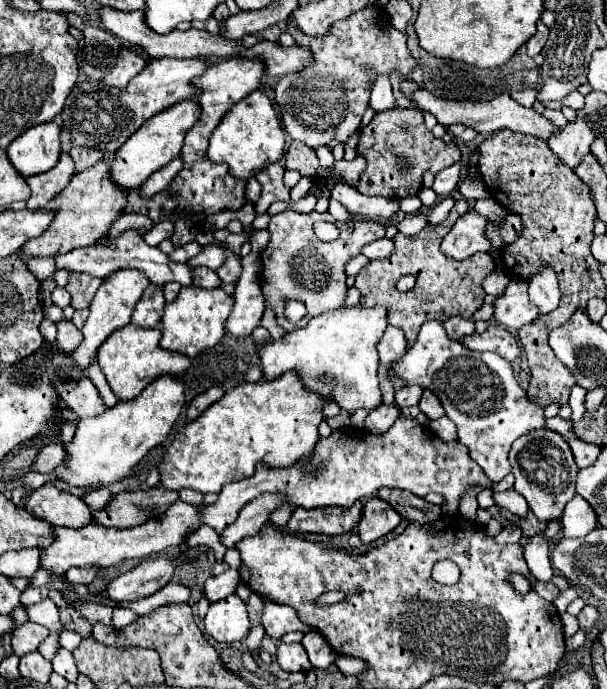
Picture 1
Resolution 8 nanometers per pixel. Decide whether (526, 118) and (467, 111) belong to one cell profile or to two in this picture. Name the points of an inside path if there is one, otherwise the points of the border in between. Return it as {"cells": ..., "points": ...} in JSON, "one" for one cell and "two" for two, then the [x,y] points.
{"cells":"one","points":[[497,111]]}

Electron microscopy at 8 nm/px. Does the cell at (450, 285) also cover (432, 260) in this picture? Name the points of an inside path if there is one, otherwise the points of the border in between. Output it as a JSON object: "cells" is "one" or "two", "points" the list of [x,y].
{"cells":"one","points":[[448,281]]}

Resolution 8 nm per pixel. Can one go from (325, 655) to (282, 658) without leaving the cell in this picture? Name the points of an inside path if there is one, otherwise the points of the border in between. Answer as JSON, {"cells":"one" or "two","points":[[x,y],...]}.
{"cells":"two","points":[[301,643],[305,647],[306,653],[309,655],[309,660],[311,661],[313,669]]}

